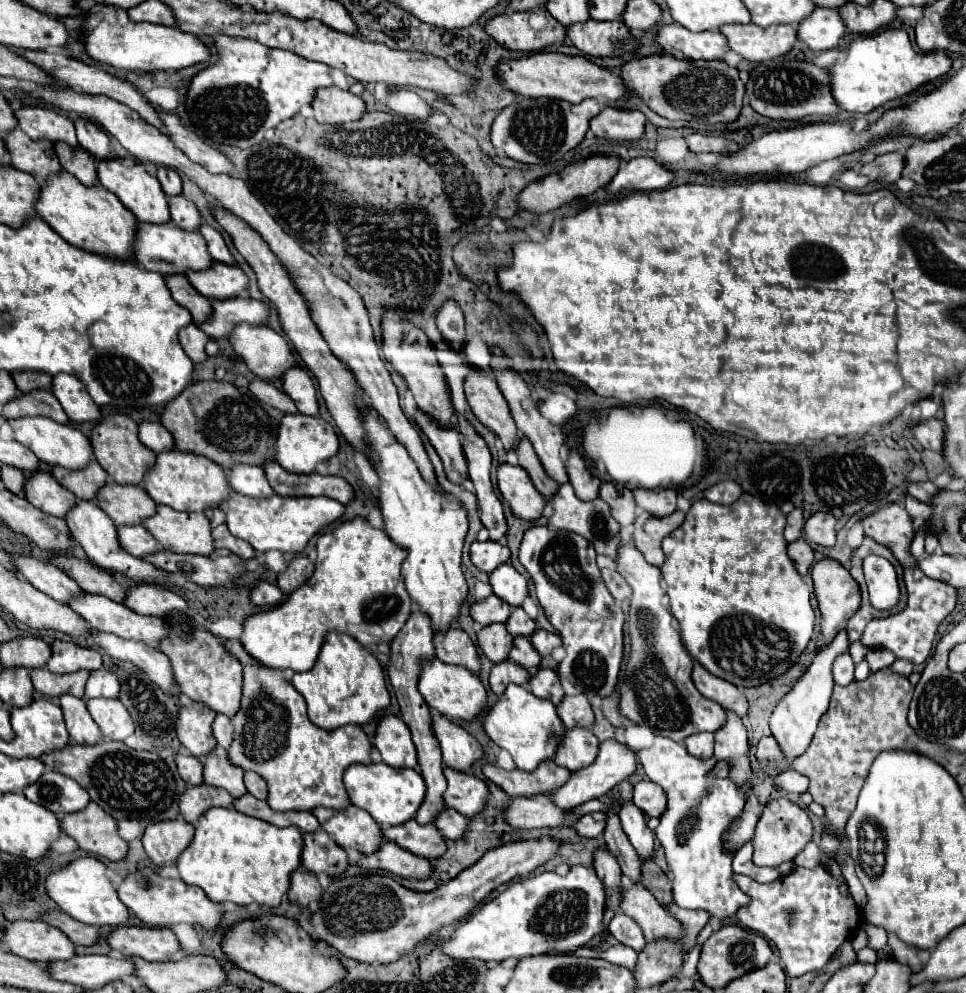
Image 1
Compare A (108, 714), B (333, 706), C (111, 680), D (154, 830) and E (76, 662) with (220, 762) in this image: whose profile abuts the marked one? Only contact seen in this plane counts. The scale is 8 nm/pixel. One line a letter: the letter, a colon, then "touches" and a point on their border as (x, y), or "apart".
A: apart
B: apart
C: apart
D: apart
E: apart

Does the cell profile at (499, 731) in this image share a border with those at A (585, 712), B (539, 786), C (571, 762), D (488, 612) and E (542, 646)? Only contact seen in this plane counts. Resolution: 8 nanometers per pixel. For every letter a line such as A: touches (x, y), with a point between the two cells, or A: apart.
A: touches (558, 717)
B: touches (536, 766)
C: touches (558, 743)
D: apart
E: apart

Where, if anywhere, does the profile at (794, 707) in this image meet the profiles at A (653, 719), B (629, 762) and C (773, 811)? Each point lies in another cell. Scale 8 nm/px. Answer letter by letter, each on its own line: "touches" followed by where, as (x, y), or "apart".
A: apart
B: apart
C: apart

